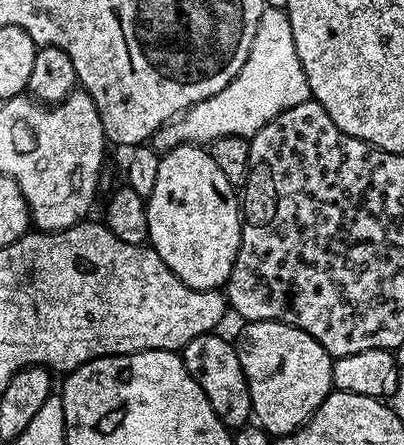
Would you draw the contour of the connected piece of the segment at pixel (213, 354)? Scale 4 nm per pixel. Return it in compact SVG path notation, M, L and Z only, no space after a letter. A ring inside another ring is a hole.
M209 333L194 337L182 349L184 368L202 385L202 393L210 401L214 413L230 429L239 429L253 418L252 398L246 381L246 373L242 373L242 361L238 361L233 340L223 339L220 333Z

